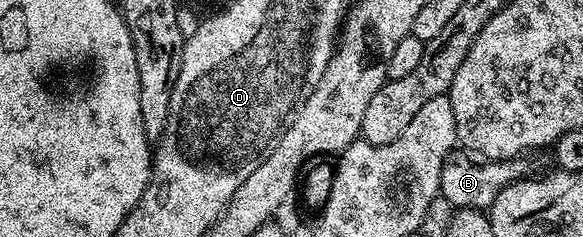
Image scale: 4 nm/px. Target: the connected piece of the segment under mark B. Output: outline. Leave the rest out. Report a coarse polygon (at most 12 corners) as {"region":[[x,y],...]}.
{"region":[[529,151],[486,161],[448,154],[440,195],[488,211],[508,184],[546,174],[554,157]]}

